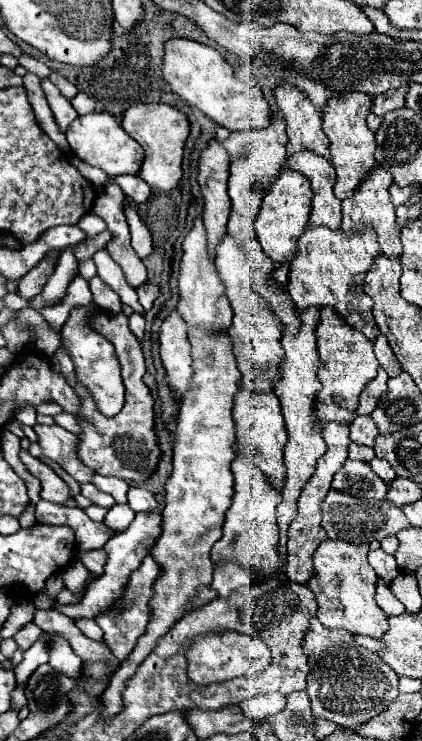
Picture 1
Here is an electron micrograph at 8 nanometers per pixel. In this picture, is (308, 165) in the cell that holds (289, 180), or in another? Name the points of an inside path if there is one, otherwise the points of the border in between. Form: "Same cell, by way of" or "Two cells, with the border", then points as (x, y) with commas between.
Two cells, with the border (284, 168), (294, 169), (295, 171), (302, 173), (308, 179), (311, 189), (313, 190), (312, 211), (308, 222), (308, 226)

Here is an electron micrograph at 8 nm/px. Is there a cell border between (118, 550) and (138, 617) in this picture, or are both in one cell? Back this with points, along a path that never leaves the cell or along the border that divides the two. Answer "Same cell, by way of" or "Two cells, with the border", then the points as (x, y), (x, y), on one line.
Two cells, with the border (97, 616), (118, 606), (118, 602), (122, 599), (123, 593), (129, 584), (130, 576), (139, 569), (143, 559), (151, 554)

